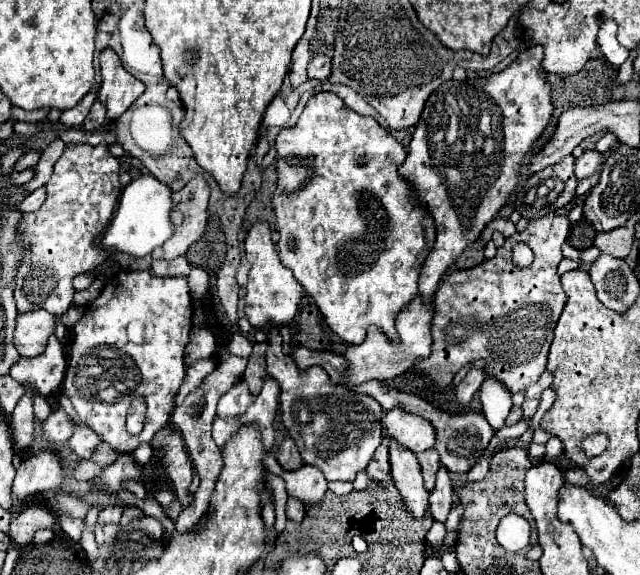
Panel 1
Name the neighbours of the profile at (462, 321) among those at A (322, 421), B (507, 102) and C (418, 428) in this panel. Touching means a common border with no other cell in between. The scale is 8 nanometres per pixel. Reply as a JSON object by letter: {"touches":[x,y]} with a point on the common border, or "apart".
{"A":"apart","B":{"touches":[438,288]},"C":"apart"}

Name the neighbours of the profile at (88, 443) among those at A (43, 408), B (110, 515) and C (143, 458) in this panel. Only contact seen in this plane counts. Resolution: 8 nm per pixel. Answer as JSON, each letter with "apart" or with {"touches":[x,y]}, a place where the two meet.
{"A":"apart","B":"apart","C":"apart"}

